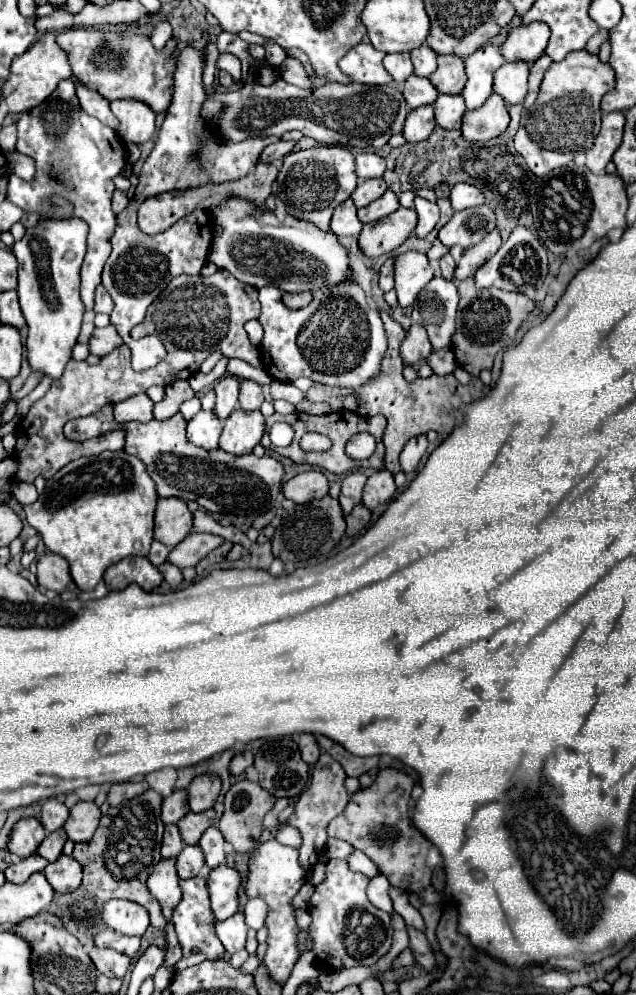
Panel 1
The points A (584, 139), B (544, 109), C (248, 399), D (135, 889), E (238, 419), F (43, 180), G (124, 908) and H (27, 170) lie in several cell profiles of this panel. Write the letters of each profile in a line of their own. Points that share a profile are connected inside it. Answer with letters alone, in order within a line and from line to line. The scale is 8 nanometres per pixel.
A B
C
D
E
F
G
H

